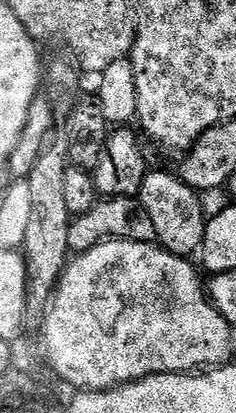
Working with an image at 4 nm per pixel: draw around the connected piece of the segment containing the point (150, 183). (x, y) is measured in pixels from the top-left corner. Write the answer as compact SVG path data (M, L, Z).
M152 168L149 169L146 180L142 180L138 200L154 223L156 242L179 258L191 259L199 251L204 239L209 215L204 214L204 202L200 198L203 197L190 189L176 172L167 174L164 170Z

